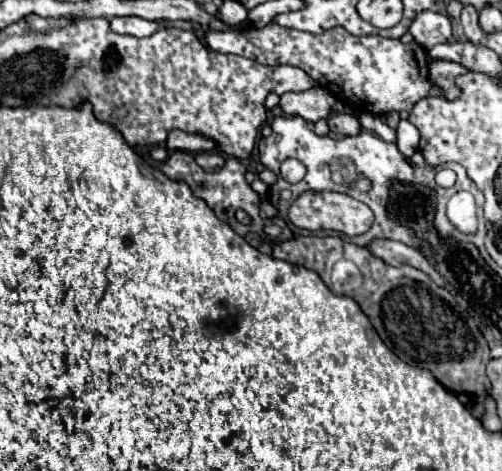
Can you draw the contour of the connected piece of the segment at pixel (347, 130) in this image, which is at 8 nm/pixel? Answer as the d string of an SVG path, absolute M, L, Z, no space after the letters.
M335 113L327 119L327 125L333 133L343 133L343 135L357 135L361 131L361 123L355 115L349 113Z

